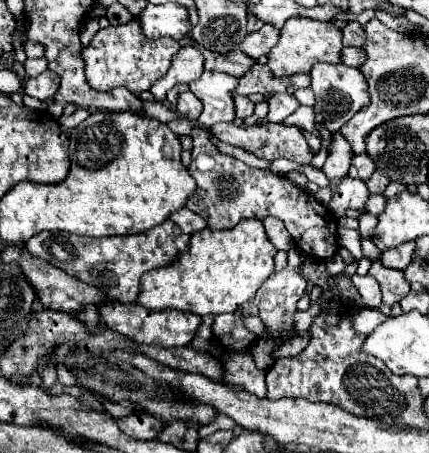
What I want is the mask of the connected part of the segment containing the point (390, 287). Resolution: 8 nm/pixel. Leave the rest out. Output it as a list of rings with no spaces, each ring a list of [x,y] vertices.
[[[374,261],[372,267],[370,267],[370,275],[380,283],[384,303],[390,305],[390,307],[394,303],[398,303],[402,297],[406,297],[408,291],[410,291],[410,283],[404,279],[404,271],[386,269],[378,261]]]

